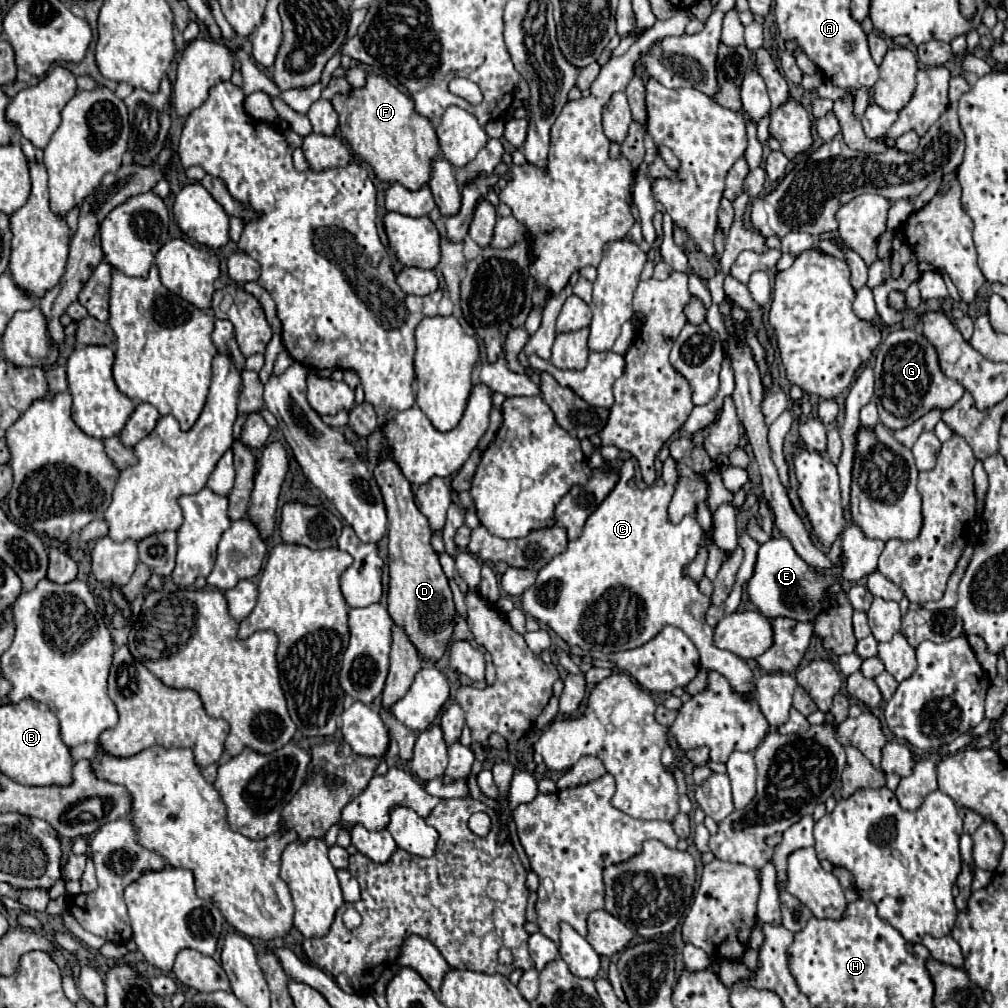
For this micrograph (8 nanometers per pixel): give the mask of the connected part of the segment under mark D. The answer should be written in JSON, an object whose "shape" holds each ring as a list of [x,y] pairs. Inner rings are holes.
{"shape":[[[384,455],[380,465],[376,465],[374,469],[374,477],[382,489],[388,513],[388,615],[394,625],[406,631],[414,647],[418,647],[420,659],[436,663],[438,659],[442,659],[454,633],[456,609],[448,577],[444,575],[438,555],[430,545],[430,523],[416,507],[410,483],[406,481],[398,465]]]}

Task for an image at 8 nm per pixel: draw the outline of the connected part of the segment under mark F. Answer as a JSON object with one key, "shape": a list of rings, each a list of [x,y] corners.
{"shape":[[[368,75],[364,89],[352,89],[350,95],[336,95],[332,105],[340,117],[342,137],[374,169],[380,181],[400,183],[410,191],[418,191],[418,187],[430,181],[432,163],[440,157],[436,131],[426,117],[414,111],[414,101],[388,79]]]}

